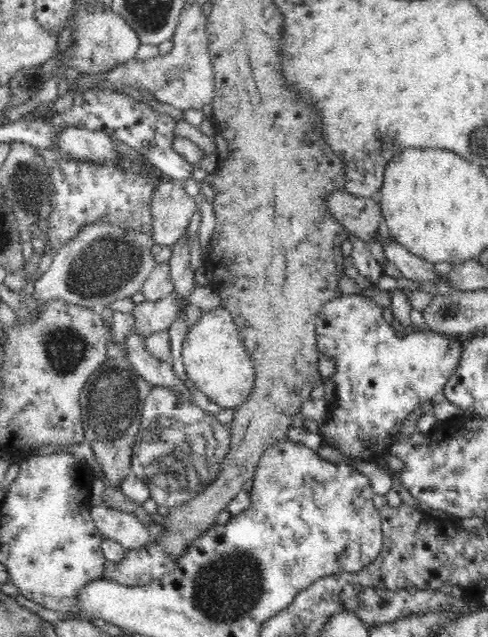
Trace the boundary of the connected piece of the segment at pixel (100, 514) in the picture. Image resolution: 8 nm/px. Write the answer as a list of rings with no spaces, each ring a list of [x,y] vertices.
[[[91,480],[90,515],[103,536],[114,539],[125,549],[142,549],[153,539],[134,514],[107,507],[102,500],[106,486],[102,480]]]

